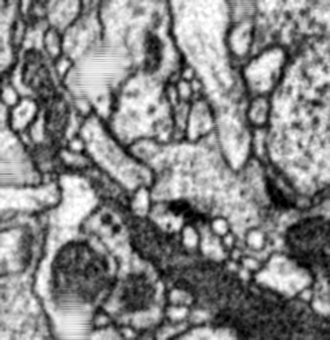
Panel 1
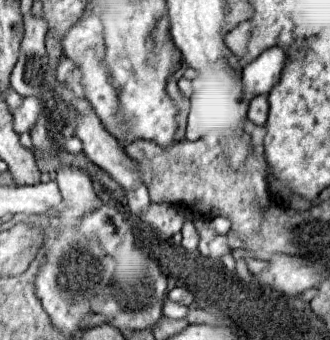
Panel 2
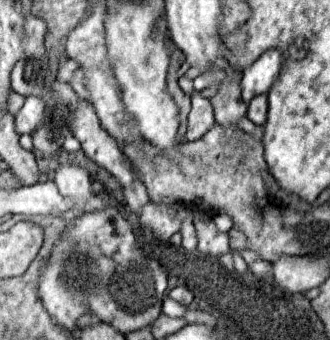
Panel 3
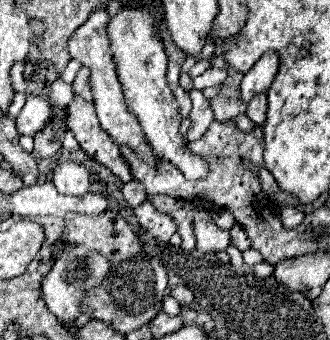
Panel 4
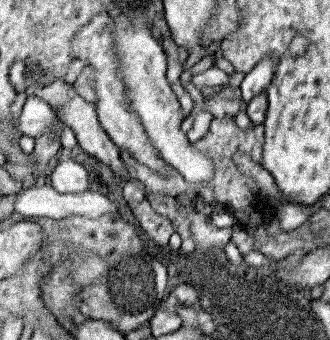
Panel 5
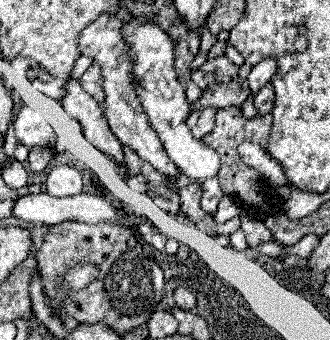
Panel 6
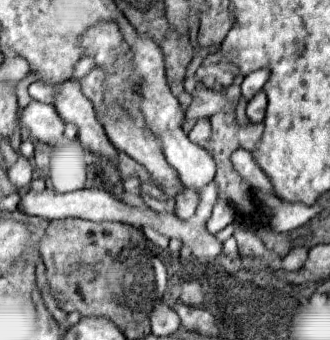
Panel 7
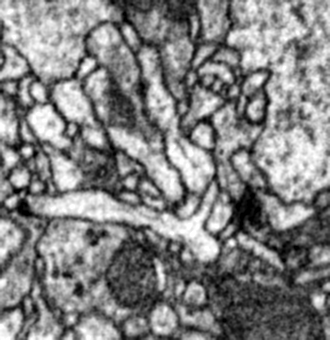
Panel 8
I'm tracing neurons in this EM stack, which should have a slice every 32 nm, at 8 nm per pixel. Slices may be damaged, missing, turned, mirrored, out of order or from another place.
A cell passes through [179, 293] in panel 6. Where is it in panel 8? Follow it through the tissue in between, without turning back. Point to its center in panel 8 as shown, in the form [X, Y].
[196, 295]

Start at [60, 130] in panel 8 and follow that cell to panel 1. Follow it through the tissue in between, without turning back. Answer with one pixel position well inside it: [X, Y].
[23, 115]

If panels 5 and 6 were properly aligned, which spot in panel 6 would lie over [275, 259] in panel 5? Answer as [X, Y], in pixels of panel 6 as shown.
[286, 246]

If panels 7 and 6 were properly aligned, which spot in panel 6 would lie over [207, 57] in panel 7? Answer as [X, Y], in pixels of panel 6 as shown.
[217, 45]

